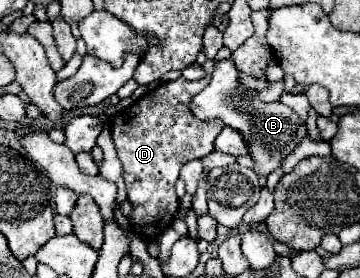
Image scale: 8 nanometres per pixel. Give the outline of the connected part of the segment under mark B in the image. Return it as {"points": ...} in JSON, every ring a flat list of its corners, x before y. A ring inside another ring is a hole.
{"points":[[222,60,222,62,216,62,208,86,200,94,196,94,194,100,190,102,190,110,200,120,218,118,226,126,240,132,242,138,246,140,246,146,250,148,250,156,254,160,252,170,258,176,268,176,282,164,282,160,288,154,292,154,292,150,300,144,300,140,308,136,308,128,306,128,306,122,280,100,276,100,272,104,250,102,248,94,250,94,250,90,240,84,234,62]]}

